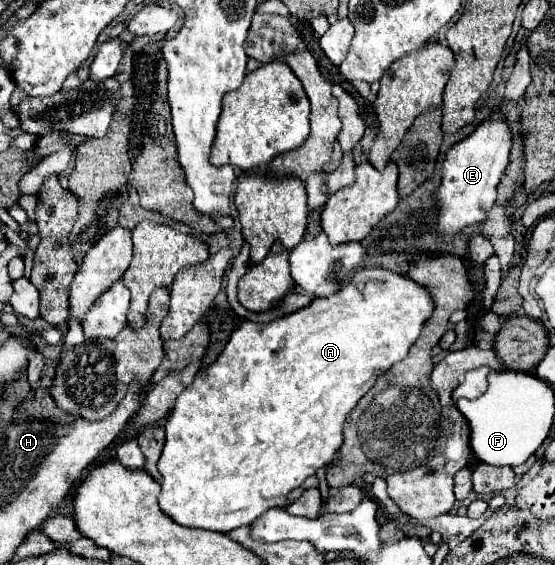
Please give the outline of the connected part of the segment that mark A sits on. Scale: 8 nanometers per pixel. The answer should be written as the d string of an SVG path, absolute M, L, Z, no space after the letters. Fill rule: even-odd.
M362 268L352 276L350 284L346 284L342 288L342 292L332 294L330 298L314 298L310 306L306 306L306 308L302 308L294 314L276 318L268 324L256 324L256 322L244 320L244 324L240 324L238 330L232 332L230 342L226 344L222 354L216 358L216 362L202 368L196 374L194 382L176 398L176 406L166 420L166 426L164 426L166 442L164 442L162 456L158 460L158 470L162 474L162 480L160 480L162 492L158 496L160 510L180 526L216 530L216 532L230 532L234 528L252 524L268 508L284 506L288 492L298 488L308 476L316 474L316 470L322 468L324 464L328 464L330 458L334 458L334 454L340 450L340 446L342 446L342 424L344 424L348 412L374 386L374 382L380 374L384 374L392 364L406 358L408 348L418 340L422 324L432 314L432 308L434 308L434 302L432 302L428 290L422 288L420 284L412 282L410 278L396 274L396 272L390 272L390 270L382 270L382 268Z

